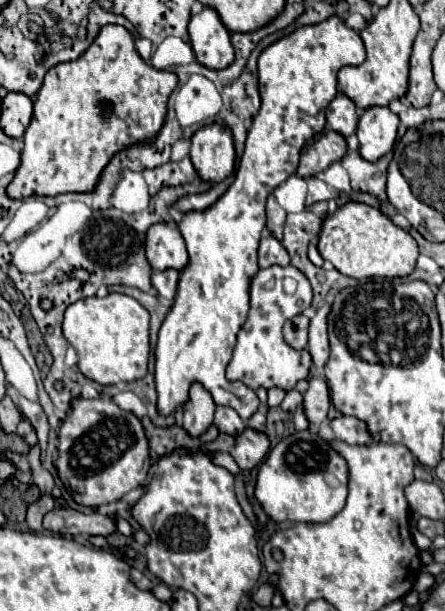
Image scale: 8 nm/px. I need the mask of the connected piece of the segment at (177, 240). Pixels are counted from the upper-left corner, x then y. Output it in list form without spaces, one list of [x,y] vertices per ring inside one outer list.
[[[155,224],[149,228],[145,250],[153,270],[173,268],[181,272],[189,264],[187,248],[183,246],[183,236],[175,226],[169,224]]]

